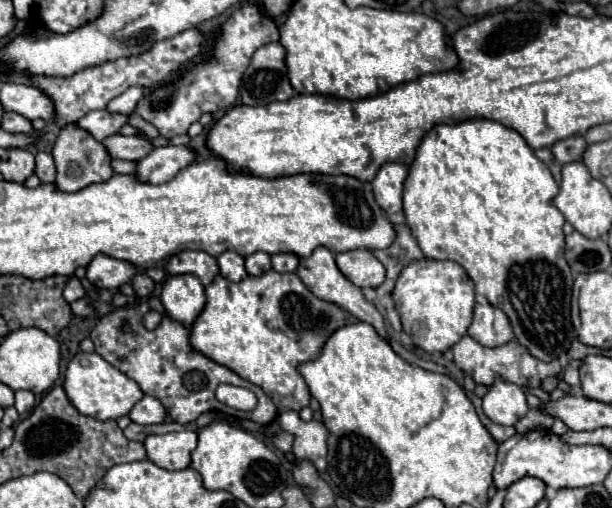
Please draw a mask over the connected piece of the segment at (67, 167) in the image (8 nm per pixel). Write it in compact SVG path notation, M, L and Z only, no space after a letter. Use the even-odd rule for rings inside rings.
M70 122L60 130L56 144L52 148L52 156L56 160L56 170L58 170L54 182L62 192L76 192L88 184L106 182L110 180L110 176L114 176L112 156L108 154L108 150L104 150L104 144L92 138L92 134L88 134L86 130L80 130L76 122Z

